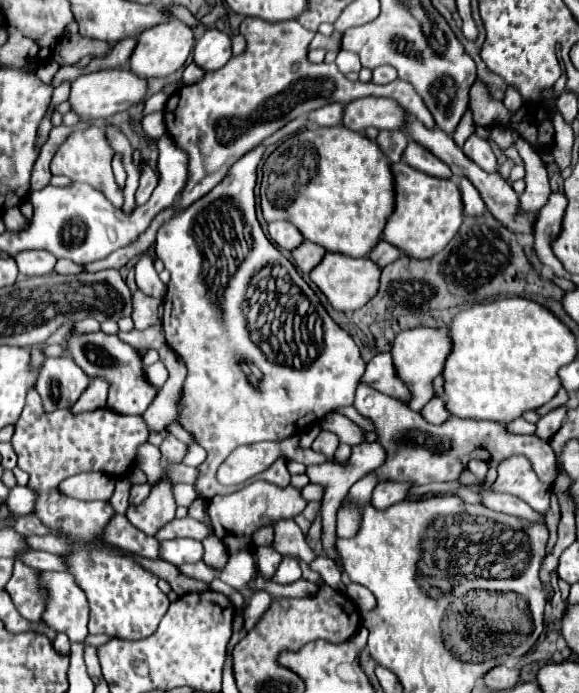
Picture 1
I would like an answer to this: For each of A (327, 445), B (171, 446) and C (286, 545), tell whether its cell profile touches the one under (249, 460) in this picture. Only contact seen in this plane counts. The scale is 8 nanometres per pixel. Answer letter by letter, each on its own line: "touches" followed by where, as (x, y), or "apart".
A: touches (319, 452)
B: apart
C: apart

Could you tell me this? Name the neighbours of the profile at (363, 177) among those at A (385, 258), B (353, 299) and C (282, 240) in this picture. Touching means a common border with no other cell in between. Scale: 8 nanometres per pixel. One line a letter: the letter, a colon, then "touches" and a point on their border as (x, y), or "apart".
A: touches (374, 248)
B: touches (347, 255)
C: touches (292, 223)

